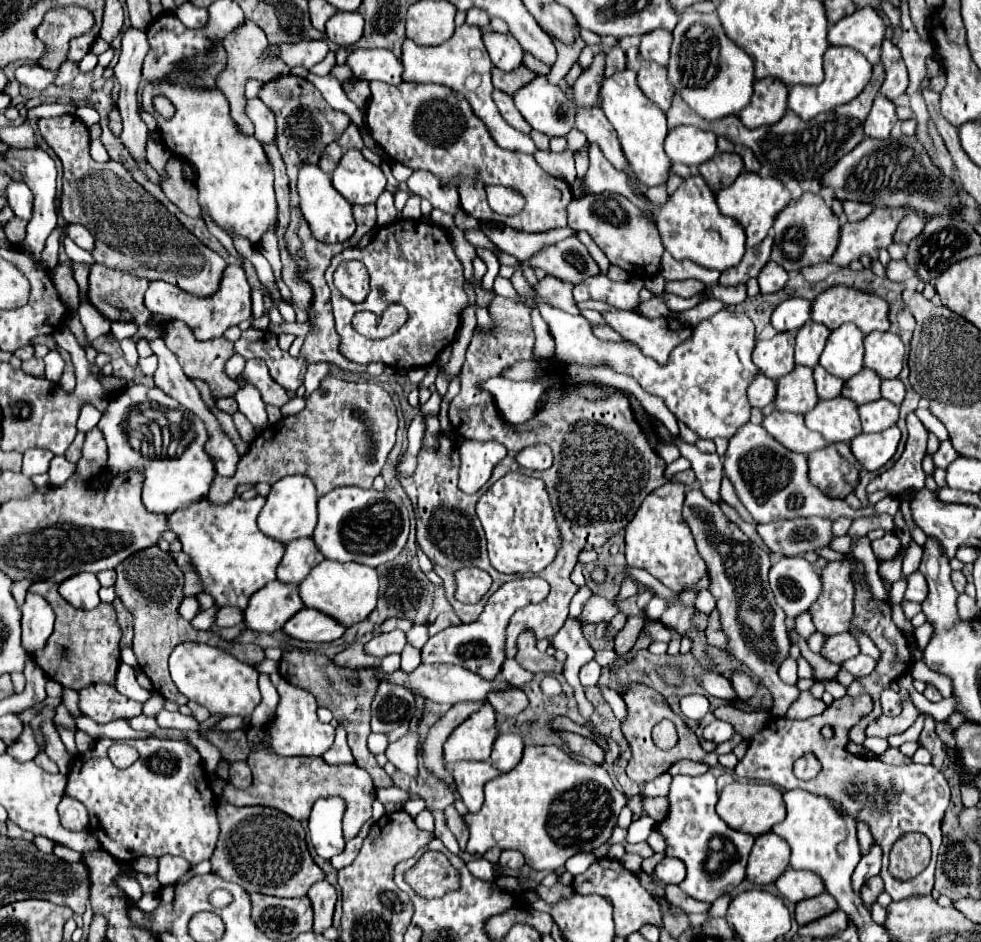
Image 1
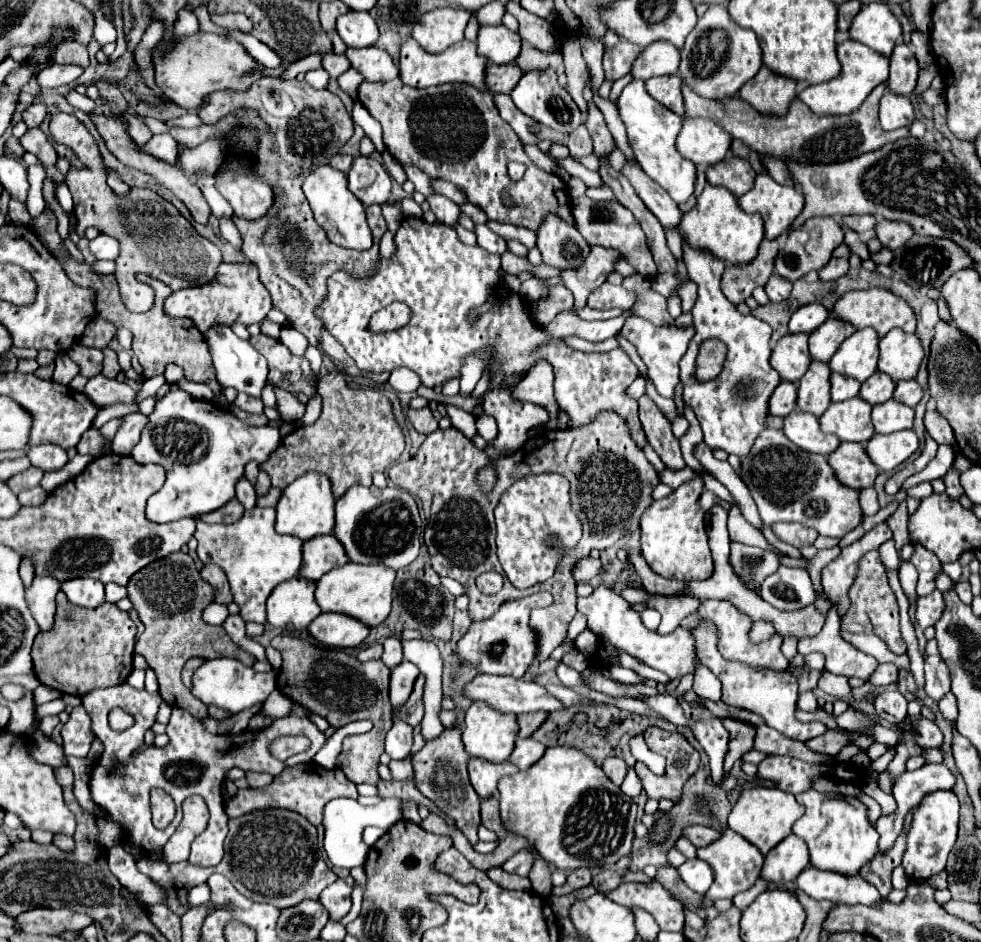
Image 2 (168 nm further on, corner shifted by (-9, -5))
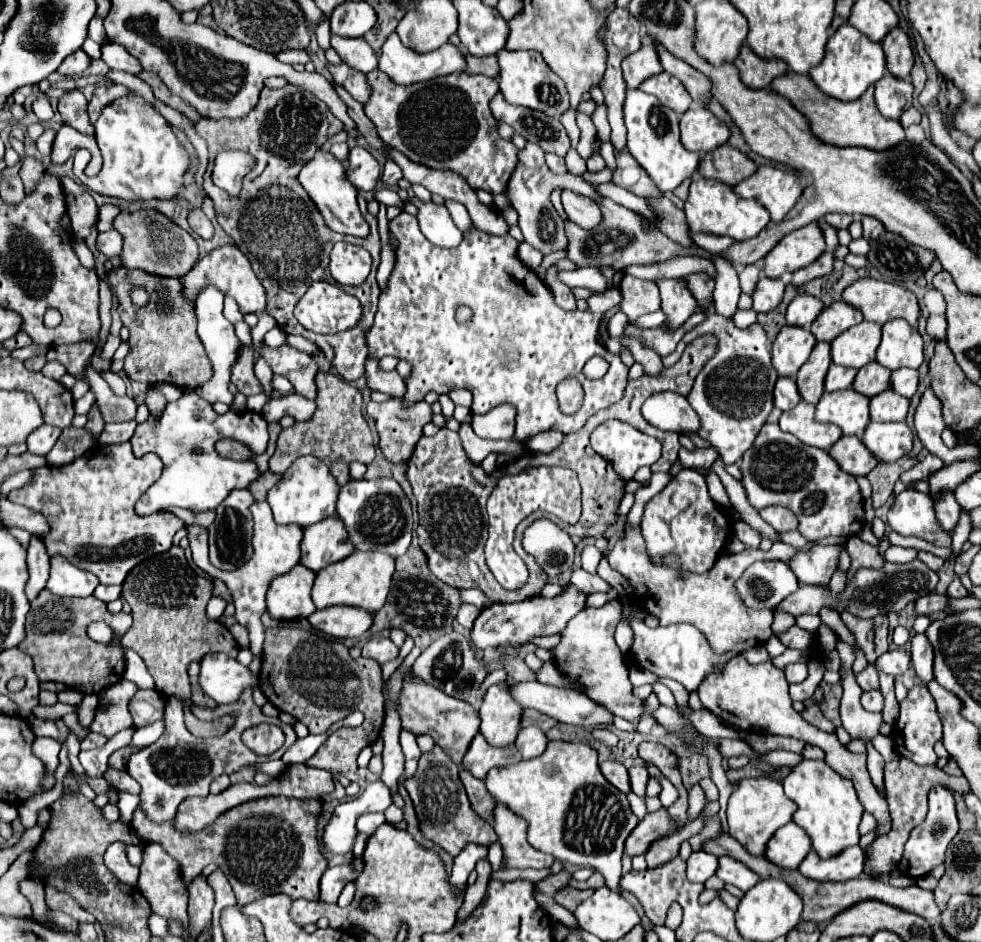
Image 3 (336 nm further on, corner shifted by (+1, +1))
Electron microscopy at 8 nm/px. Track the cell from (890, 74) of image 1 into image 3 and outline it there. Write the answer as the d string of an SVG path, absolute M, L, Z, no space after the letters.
M900 27L892 29L884 37L882 47L886 53L888 71L900 79L908 79L910 69L914 65L914 51L912 51L912 41L908 33L904 33Z

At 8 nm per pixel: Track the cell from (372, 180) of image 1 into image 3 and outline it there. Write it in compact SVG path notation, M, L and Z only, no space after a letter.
M352 147L346 163L348 163L346 165L348 181L356 189L360 189L360 191L374 191L376 189L376 181L380 177L380 165L372 157L370 151L366 151L364 147Z

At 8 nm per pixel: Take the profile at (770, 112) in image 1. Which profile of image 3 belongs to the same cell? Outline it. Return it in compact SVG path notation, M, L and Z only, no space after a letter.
M742 45L740 53L738 53L738 61L734 61L734 65L740 71L740 79L744 85L748 85L750 89L766 89L774 77L782 75L788 71L788 65L782 61L766 61L762 57L758 57L748 45Z

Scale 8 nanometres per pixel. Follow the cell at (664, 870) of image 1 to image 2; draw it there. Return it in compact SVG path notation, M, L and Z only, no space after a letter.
M690 859L676 869L678 869L678 875L682 877L682 881L696 893L704 895L708 891L708 887L712 885L712 869L708 863L700 861L700 859Z

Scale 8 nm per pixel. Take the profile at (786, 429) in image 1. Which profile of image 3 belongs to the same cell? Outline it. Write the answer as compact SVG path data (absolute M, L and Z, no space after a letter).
M800 401L794 409L784 411L780 417L780 427L786 433L796 435L804 445L820 447L828 451L840 437L842 429L834 423L820 423L814 419L814 405Z

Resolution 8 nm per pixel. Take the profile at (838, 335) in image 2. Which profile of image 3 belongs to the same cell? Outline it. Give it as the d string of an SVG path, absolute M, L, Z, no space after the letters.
M834 301L812 323L812 333L816 341L834 341L848 327L862 323L862 319L862 313L858 309L852 309L852 305L846 301Z

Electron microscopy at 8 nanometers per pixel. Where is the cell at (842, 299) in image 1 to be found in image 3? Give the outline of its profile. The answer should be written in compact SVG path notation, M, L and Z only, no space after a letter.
M858 279L844 291L842 299L860 309L866 321L876 321L880 325L896 317L902 317L910 325L916 325L920 317L916 295L902 285L888 281Z

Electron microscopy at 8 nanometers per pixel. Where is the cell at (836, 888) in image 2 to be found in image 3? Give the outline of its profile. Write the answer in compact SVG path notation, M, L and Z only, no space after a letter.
M858 845L844 849L842 853L838 853L838 857L830 857L826 861L810 851L800 863L798 871L814 881L848 881L860 877L860 873L864 871L864 861L866 855Z

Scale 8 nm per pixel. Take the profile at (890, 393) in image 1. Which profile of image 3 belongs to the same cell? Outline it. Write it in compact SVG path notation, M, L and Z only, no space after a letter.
M916 369L892 371L892 389L910 399L918 389L918 371Z

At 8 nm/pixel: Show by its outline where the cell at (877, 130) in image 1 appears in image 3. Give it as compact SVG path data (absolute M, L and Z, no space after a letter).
M886 73L876 83L876 105L878 111L888 119L900 119L900 115L912 107L914 85L906 79L898 79L892 73Z

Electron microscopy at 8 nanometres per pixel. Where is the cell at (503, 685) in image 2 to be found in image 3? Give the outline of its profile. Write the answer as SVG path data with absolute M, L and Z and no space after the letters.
M538 681L514 683L510 691L512 691L512 697L522 707L532 707L532 709L548 715L548 717L558 719L560 723L566 723L566 725L578 725L578 727L610 727L614 723L614 715L608 709L596 705L590 697L586 697L580 691L552 687L552 685L544 685L544 683L538 683Z

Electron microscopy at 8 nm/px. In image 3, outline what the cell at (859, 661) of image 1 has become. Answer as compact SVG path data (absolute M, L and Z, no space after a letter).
M904 649L888 651L876 659L876 667L892 677L898 677L910 667L910 653Z

